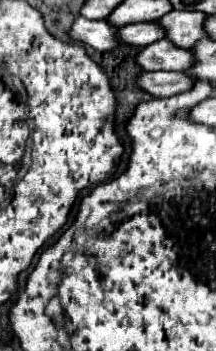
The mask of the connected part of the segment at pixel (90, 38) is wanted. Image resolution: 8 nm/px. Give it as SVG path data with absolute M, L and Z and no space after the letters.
M78 17L74 21L74 25L68 31L72 41L90 45L96 51L110 51L114 47L118 47L120 43L116 41L116 31L114 27L108 25L108 21L100 19L100 21L90 21L84 17Z

